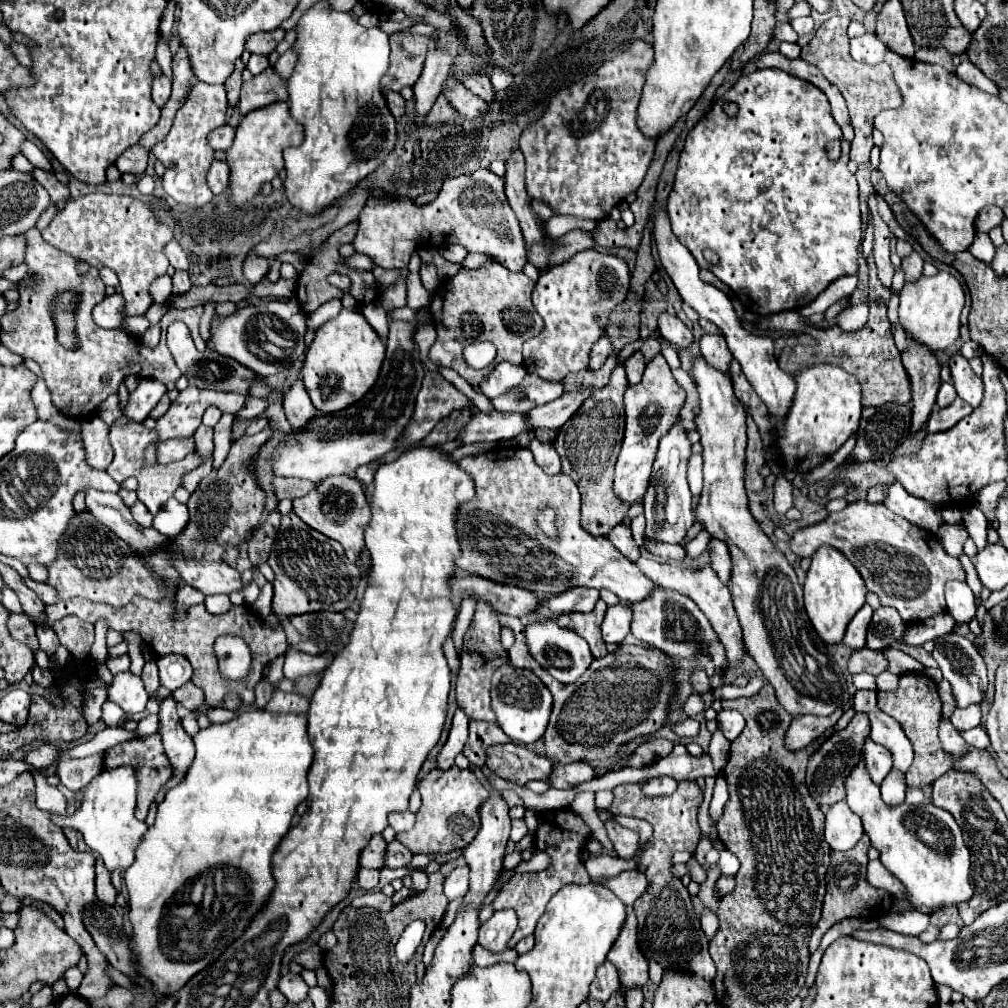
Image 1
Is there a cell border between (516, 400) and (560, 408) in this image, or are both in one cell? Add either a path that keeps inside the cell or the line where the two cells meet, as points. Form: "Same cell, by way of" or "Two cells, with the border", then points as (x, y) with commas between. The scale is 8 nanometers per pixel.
Two cells, with the border (525, 414), (531, 412), (535, 407), (546, 405), (558, 399), (564, 393)

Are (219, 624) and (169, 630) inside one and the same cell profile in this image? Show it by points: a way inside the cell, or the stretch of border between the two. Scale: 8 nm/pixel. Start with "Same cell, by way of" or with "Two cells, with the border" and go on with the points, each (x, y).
Same cell, by way of (193, 637)

